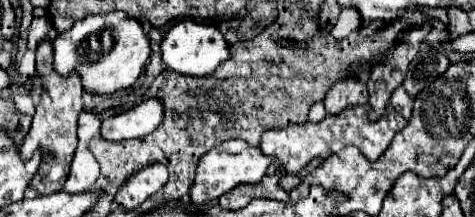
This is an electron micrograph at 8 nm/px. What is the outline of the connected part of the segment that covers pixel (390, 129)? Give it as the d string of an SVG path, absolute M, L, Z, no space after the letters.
M366 105L360 107L348 107L344 113L330 117L326 115L320 123L302 123L292 125L286 129L270 129L262 135L260 149L264 155L272 155L274 163L268 167L268 175L272 175L276 169L284 169L286 173L300 173L312 159L328 159L332 153L344 149L346 145L356 145L368 161L376 161L380 153L386 151L394 135L406 125L406 119L402 115L396 115L394 107L388 105L386 113L380 117L380 121L368 121L368 115L364 113Z

